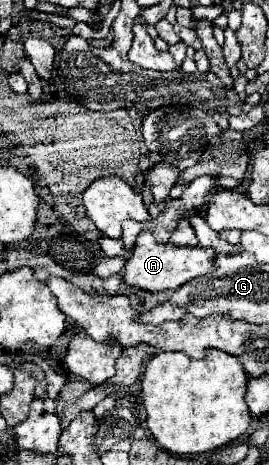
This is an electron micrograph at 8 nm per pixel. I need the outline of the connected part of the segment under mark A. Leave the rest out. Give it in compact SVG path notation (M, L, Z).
M142 230L136 238L136 244L126 260L126 266L122 270L124 284L140 290L166 290L166 288L180 288L192 278L204 276L206 272L212 272L214 268L214 256L216 252L212 248L190 248L190 246L174 246L174 244L158 244L148 230Z

